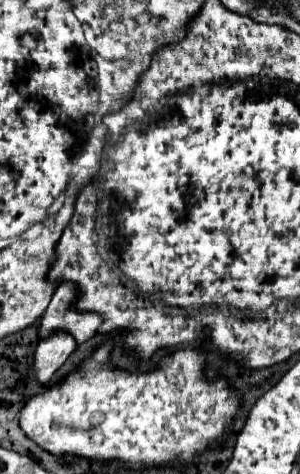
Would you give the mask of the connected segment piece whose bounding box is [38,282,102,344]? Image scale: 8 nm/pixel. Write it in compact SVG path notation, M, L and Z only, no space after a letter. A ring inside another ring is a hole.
M64 282L52 294L52 300L38 324L38 338L44 340L52 332L68 332L76 338L76 344L90 340L96 334L96 328L102 324L100 314L94 312L76 312L72 302L78 290L72 282Z

